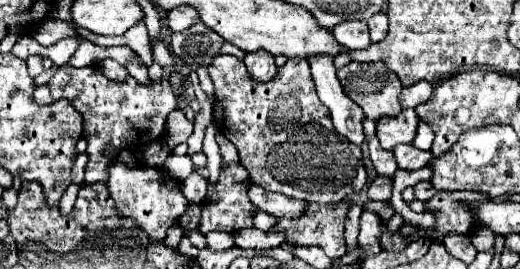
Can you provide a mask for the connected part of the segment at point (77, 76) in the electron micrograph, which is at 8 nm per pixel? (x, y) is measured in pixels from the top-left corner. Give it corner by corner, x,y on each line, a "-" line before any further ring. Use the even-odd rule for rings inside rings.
59,66
47,84
35,88
33,96
37,104
53,104
55,100
65,98
81,112
85,124
83,138
87,140
85,152
89,156
89,162
85,166
85,184
107,180
107,168
115,162
115,158
105,156
105,146
111,146
113,150
123,150
159,140
163,136
169,112
177,108
177,98
171,92
171,84
167,78
161,78
159,82
151,80
149,84
139,84
135,78
127,76
123,82
117,82
109,80
99,66

